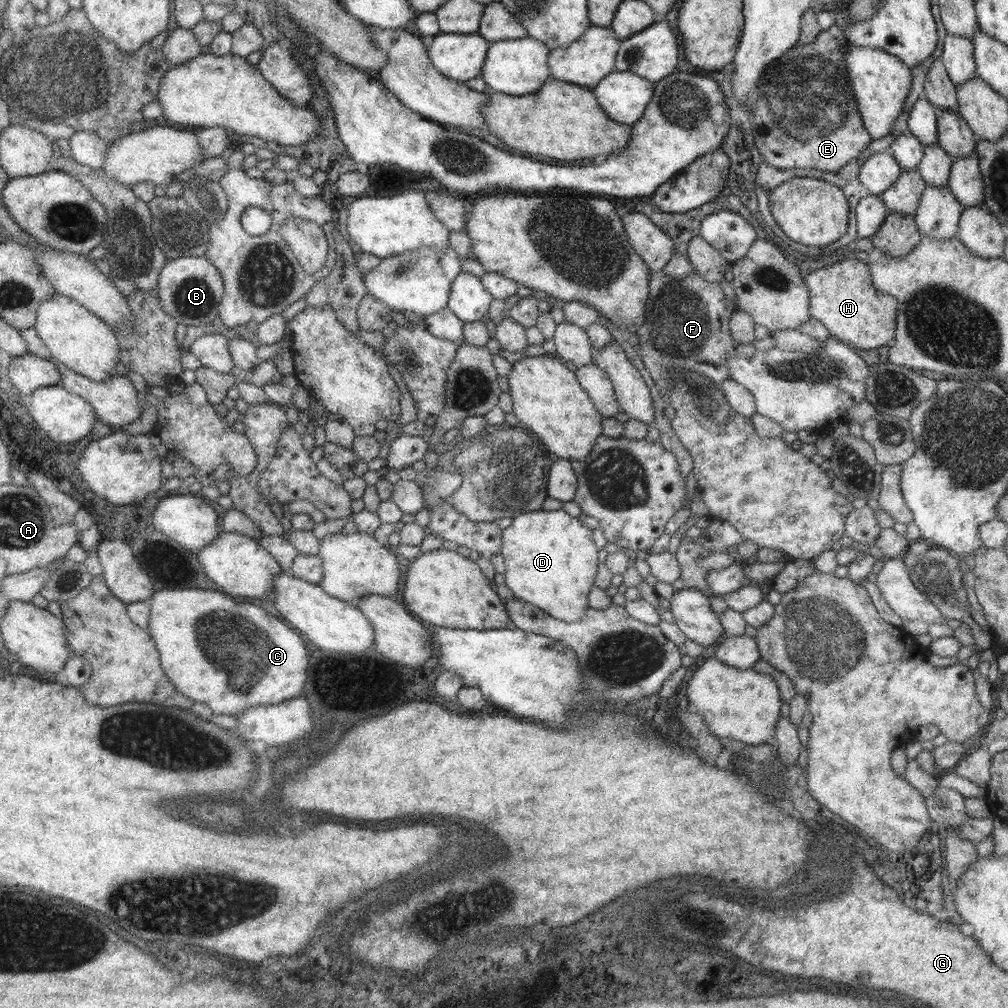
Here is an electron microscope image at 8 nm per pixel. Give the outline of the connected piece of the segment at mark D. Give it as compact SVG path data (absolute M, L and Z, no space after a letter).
M562 509L559 510L533 510L524 511L519 513L517 516L512 518L512 522L505 528L502 529L501 546L500 551L504 562L504 585L511 591L514 598L521 600L522 602L528 602L529 604L536 606L539 610L546 612L549 616L556 618L557 620L564 620L565 622L577 622L585 614L586 608L588 608L588 594L590 588L594 585L595 575L598 569L597 560L597 548L593 543L591 535L591 529L583 526L577 517L571 517L565 513Z

